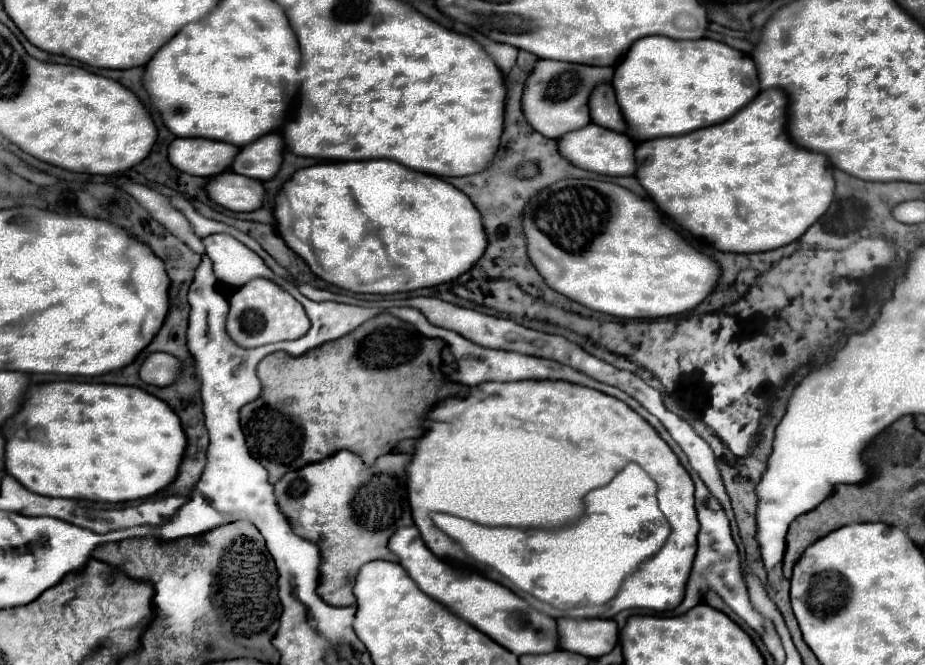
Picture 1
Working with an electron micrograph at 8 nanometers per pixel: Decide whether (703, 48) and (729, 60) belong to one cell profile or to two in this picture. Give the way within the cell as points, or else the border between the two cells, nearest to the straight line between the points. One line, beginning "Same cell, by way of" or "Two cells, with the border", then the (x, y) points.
Same cell, by way of (727, 62)

